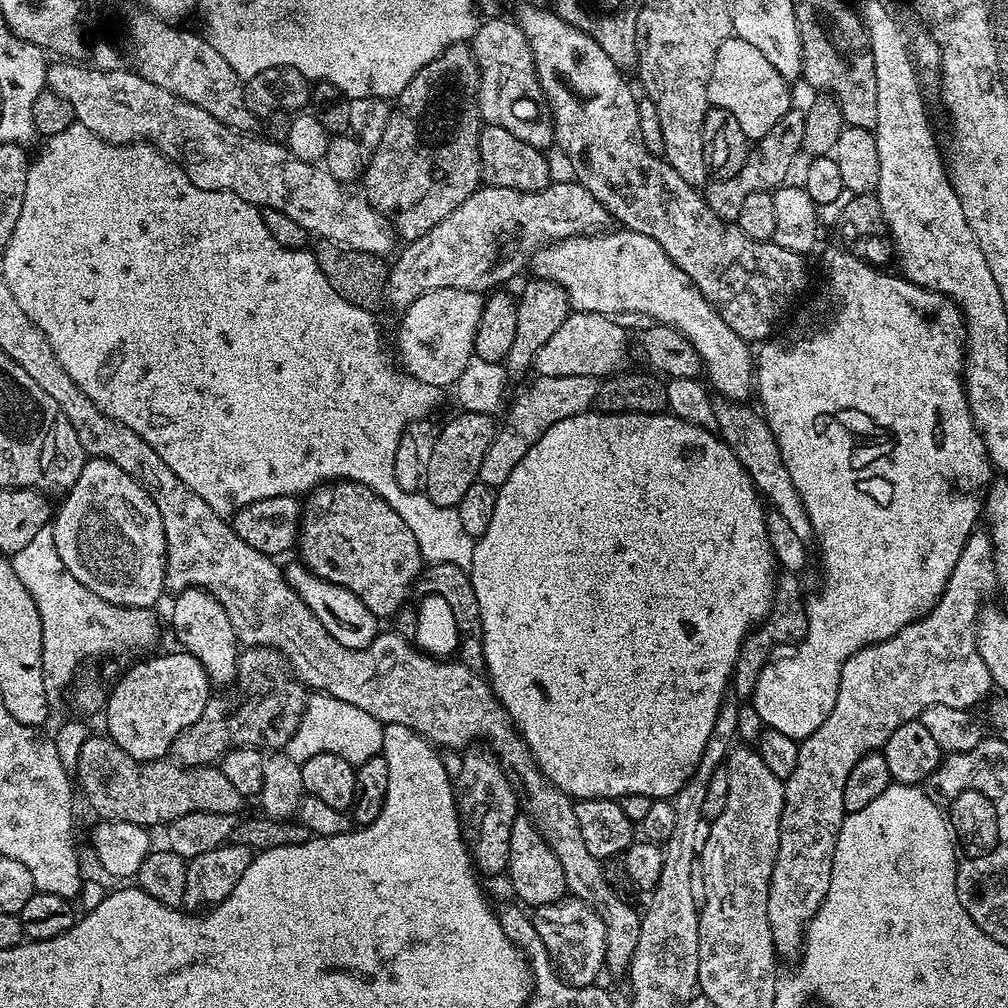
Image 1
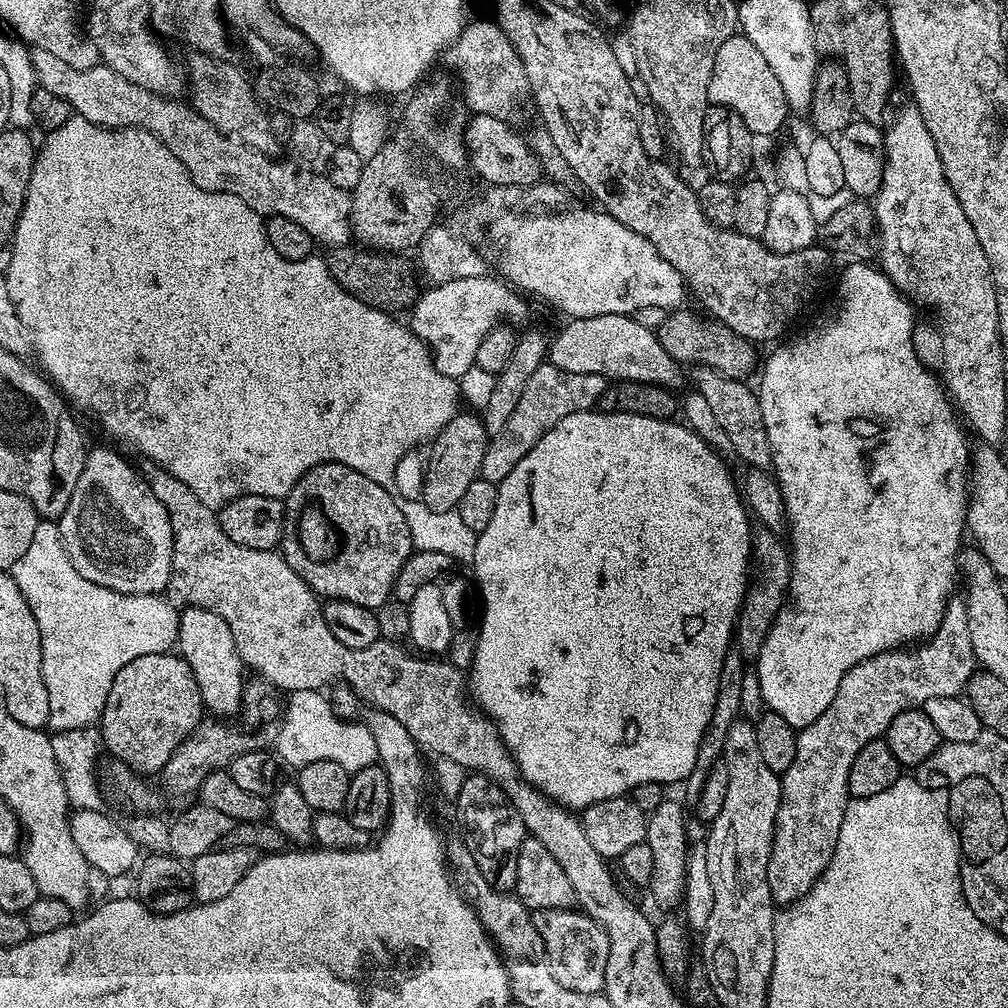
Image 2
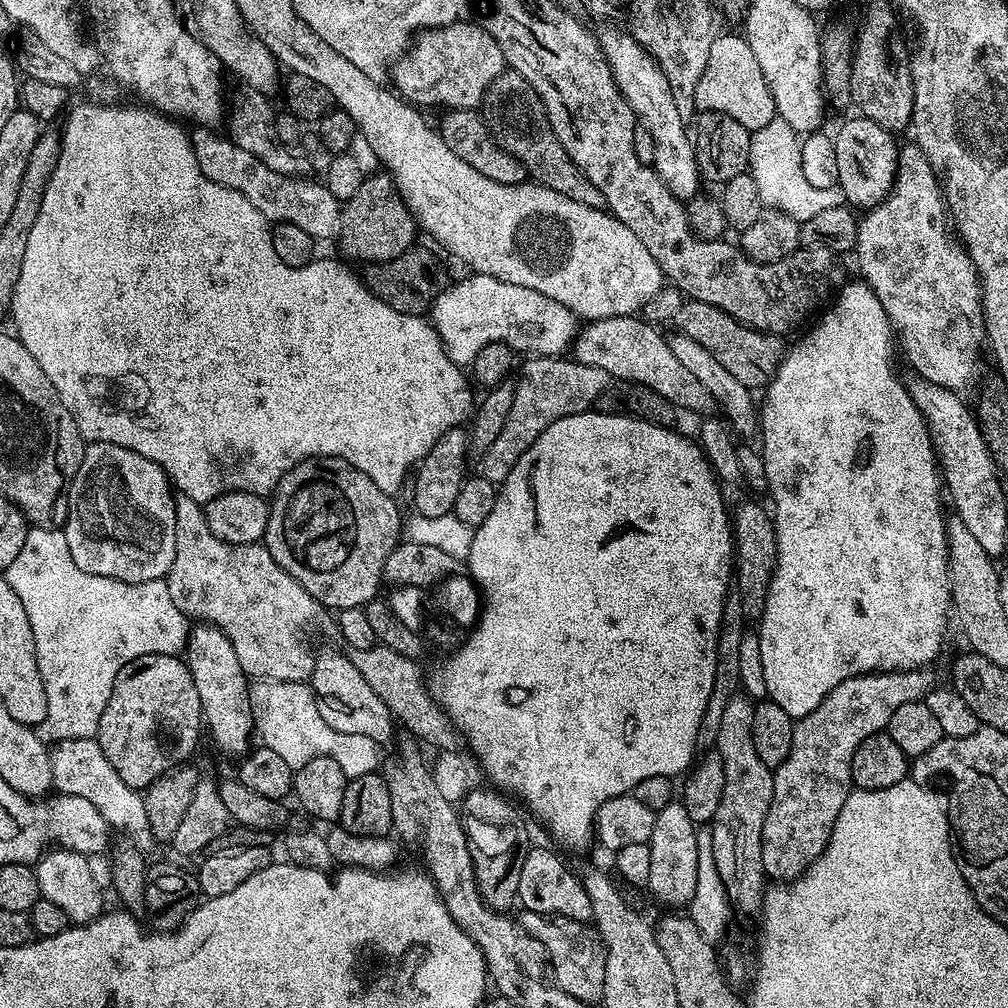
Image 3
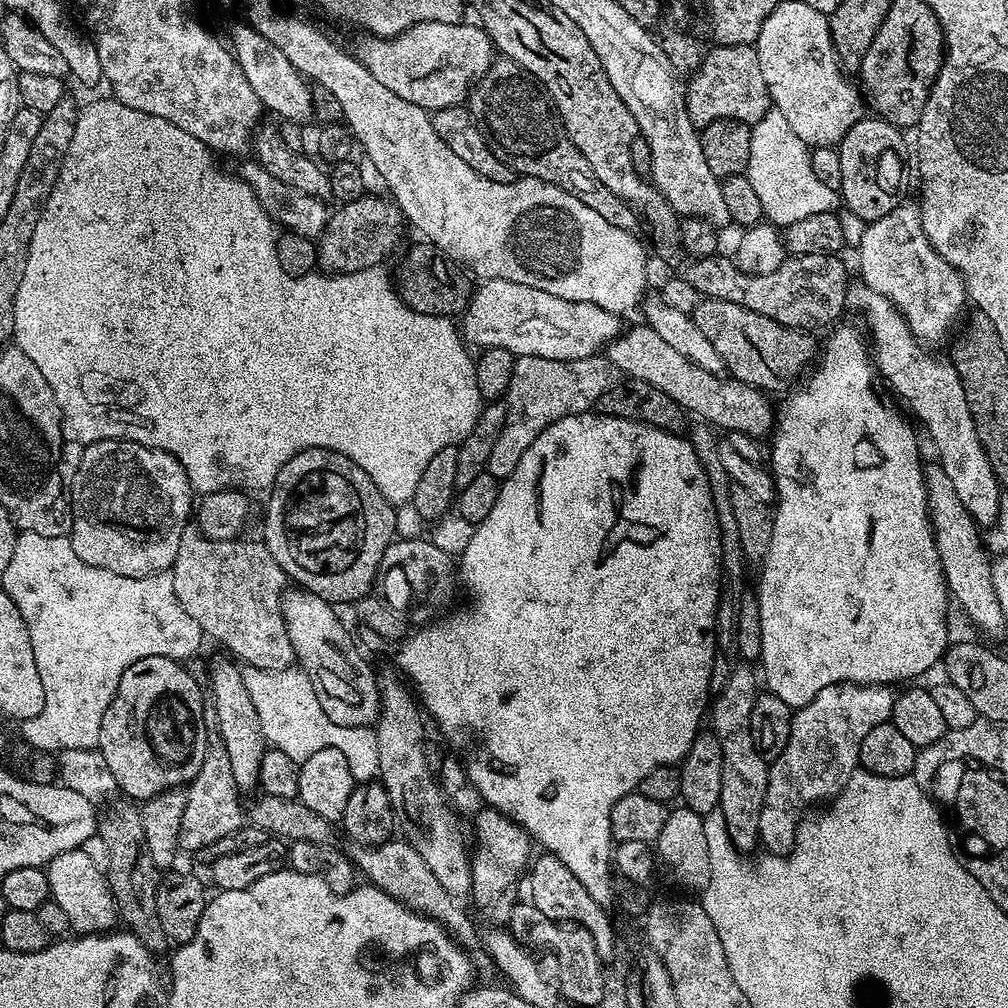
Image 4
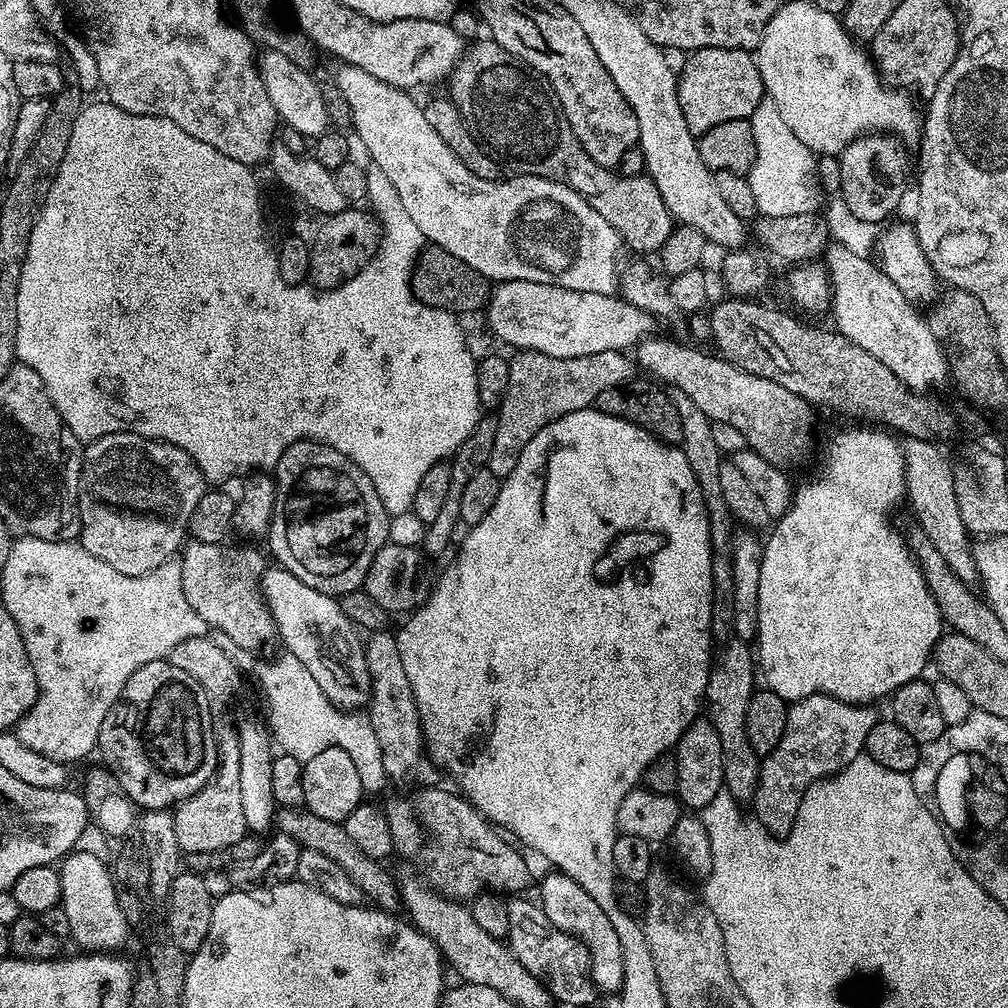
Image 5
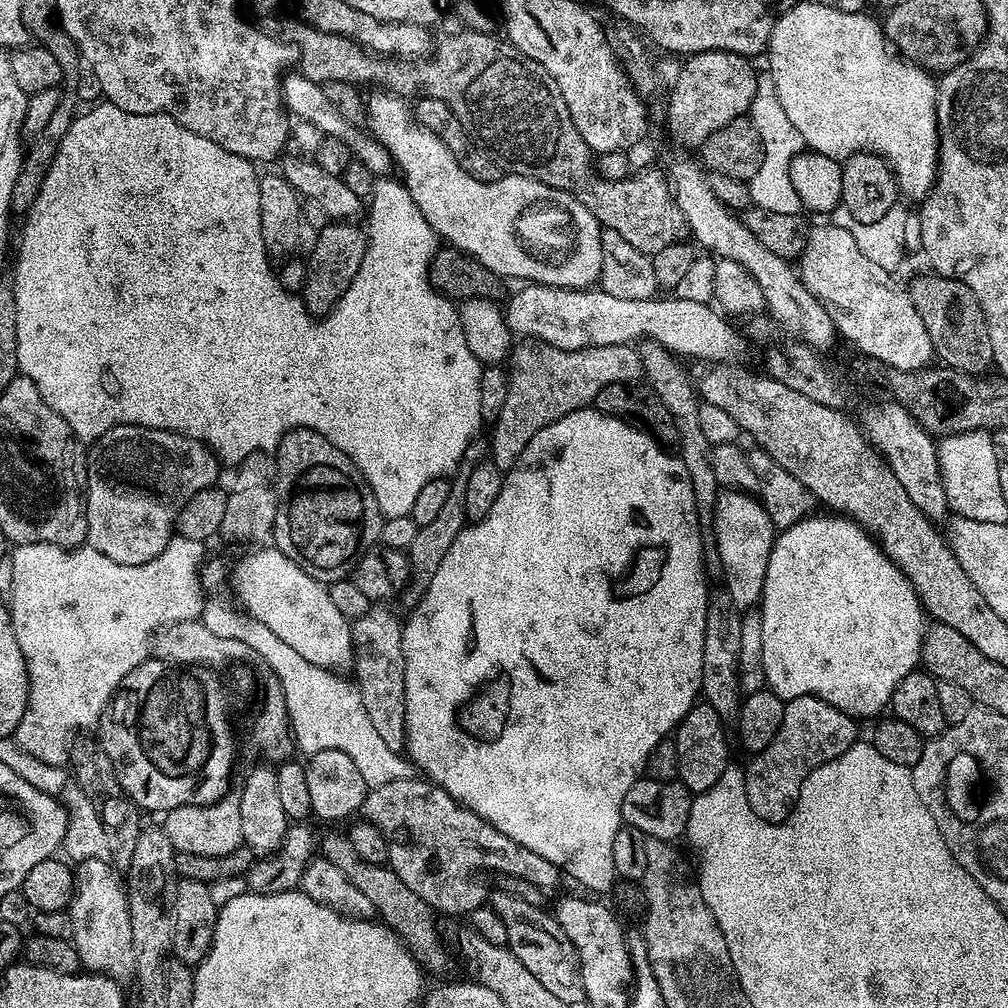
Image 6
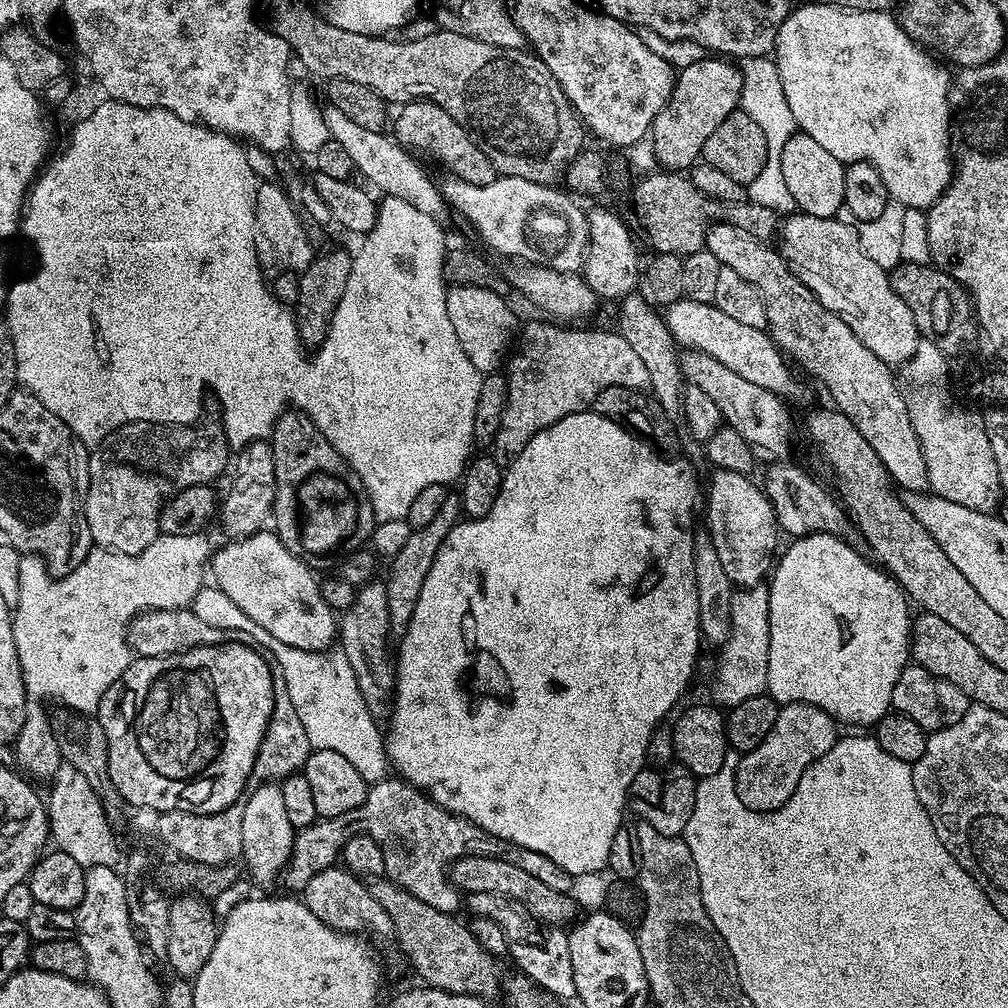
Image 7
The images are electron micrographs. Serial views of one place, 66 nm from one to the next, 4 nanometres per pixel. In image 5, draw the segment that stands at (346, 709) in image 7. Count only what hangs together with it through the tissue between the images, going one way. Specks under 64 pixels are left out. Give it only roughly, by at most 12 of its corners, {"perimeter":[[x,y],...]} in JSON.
{"perimeter":[[298,658],[261,670],[266,727],[303,762],[341,748],[365,793],[389,787],[363,711],[336,707]]}

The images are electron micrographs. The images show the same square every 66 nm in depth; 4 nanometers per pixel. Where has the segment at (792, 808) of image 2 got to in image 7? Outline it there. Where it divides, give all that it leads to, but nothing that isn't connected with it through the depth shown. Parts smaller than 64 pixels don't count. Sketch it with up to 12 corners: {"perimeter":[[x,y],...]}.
{"perimeter":[[809,704],[781,707],[770,734],[736,762],[736,792],[775,812],[838,739]]}

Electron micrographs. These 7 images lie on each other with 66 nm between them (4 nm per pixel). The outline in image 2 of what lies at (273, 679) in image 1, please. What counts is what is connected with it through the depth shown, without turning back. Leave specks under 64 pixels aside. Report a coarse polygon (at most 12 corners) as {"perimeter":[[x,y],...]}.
{"perimeter":[[245,683],[235,718],[201,719],[170,754],[163,791],[195,797],[237,754],[280,739],[281,693]]}

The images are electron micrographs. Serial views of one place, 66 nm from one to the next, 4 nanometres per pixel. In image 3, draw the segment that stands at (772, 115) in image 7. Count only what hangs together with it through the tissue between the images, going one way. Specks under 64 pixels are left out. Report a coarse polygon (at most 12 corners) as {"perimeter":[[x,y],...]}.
{"perimeter":[[777,118],[752,133],[762,202],[803,222],[842,206],[802,174],[801,137]]}

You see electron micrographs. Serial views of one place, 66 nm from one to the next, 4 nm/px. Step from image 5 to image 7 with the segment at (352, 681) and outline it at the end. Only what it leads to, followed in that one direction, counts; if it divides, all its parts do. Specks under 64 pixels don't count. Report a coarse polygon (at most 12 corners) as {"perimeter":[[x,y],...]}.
{"perimeter":[[272,530],[217,547],[215,587],[285,648],[323,652],[338,616]]}

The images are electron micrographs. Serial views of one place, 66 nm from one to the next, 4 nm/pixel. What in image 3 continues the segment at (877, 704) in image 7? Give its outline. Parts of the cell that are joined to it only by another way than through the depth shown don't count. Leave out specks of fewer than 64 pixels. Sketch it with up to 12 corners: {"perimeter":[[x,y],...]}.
{"perimeter":[[863,282],[766,385],[793,721],[928,666],[942,472]]}

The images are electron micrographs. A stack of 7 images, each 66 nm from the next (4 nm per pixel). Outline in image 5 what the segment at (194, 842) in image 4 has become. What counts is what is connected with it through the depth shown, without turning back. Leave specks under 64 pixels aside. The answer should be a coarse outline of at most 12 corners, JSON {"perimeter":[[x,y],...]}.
{"perimeter":[[211,780],[174,808],[184,854],[226,850],[249,835],[242,804]]}

